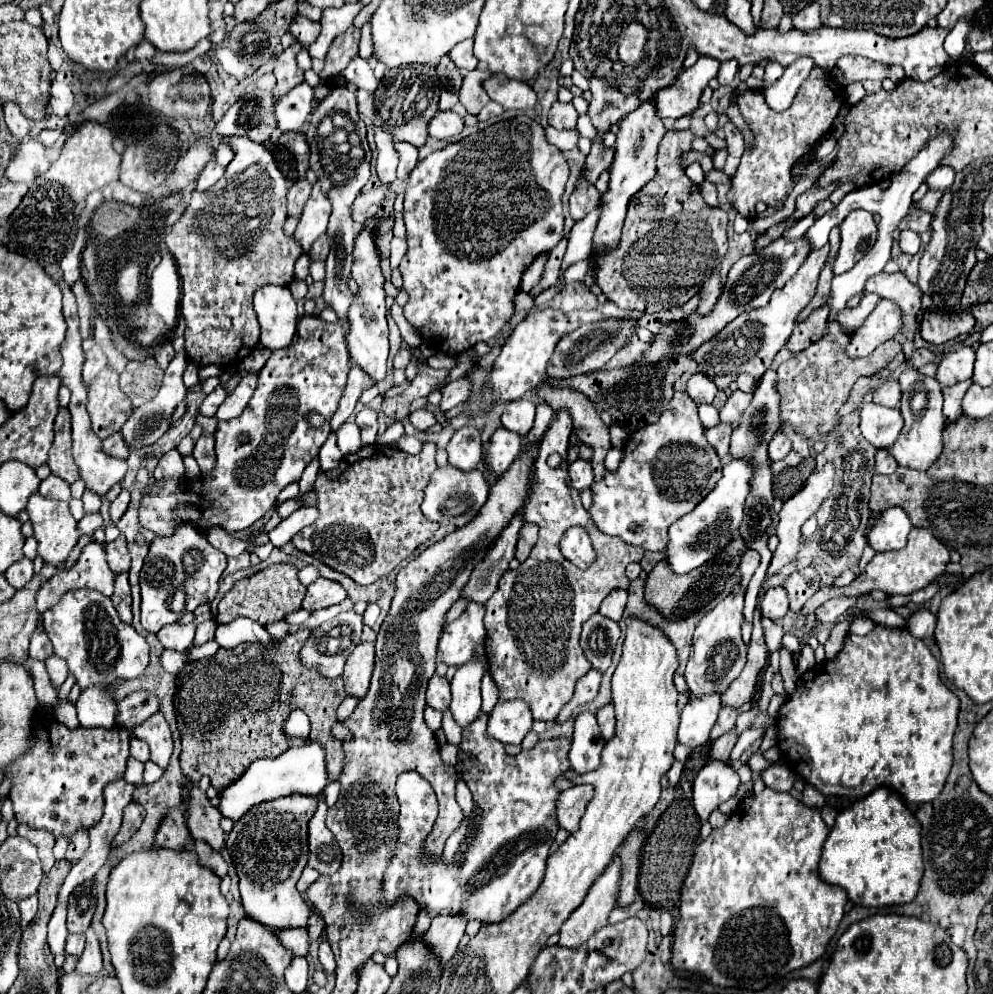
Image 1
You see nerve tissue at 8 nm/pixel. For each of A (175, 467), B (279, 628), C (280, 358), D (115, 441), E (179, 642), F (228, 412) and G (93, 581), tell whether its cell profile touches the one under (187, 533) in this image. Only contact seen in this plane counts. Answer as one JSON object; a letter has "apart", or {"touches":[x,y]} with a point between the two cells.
{"A":"apart","B":"apart","C":{"touches":[180,524]},"D":"apart","E":{"touches":[165,625]},"F":"apart","G":"apart"}

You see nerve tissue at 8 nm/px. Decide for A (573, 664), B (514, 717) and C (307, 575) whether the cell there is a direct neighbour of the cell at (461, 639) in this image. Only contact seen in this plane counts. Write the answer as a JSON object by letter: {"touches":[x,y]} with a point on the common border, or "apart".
{"A":{"touches":[484,624]},"B":"apart","C":"apart"}

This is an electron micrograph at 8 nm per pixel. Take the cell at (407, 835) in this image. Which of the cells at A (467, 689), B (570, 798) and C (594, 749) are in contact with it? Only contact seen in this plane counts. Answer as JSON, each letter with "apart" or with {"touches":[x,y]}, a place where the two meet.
{"A":{"touches":[472,720]},"B":{"touches":[556,811]},"C":{"touches":[568,753]}}

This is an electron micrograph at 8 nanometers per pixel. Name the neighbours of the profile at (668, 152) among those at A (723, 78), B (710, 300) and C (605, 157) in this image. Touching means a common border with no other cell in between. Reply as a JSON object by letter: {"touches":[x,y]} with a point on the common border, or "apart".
{"A":"apart","B":{"touches":[706,280]},"C":"apart"}

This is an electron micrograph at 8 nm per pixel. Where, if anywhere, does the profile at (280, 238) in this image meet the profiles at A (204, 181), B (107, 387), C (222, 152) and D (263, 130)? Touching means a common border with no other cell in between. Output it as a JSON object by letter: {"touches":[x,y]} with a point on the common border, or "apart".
{"A":{"touches":[212,184]},"B":"apart","C":{"touches":[232,149]},"D":{"touches":[254,140]}}

